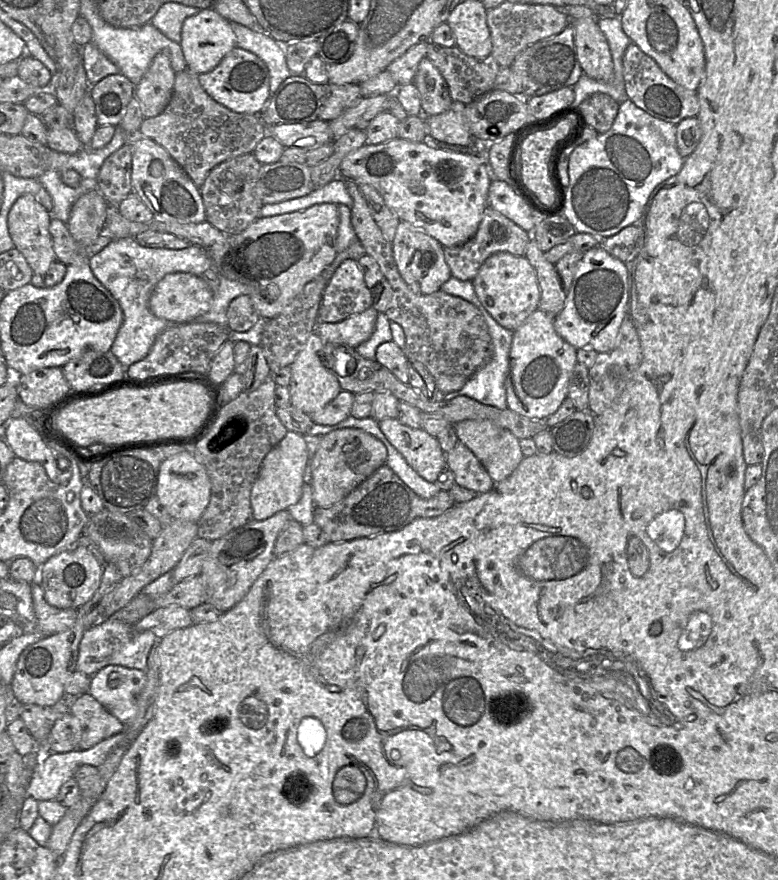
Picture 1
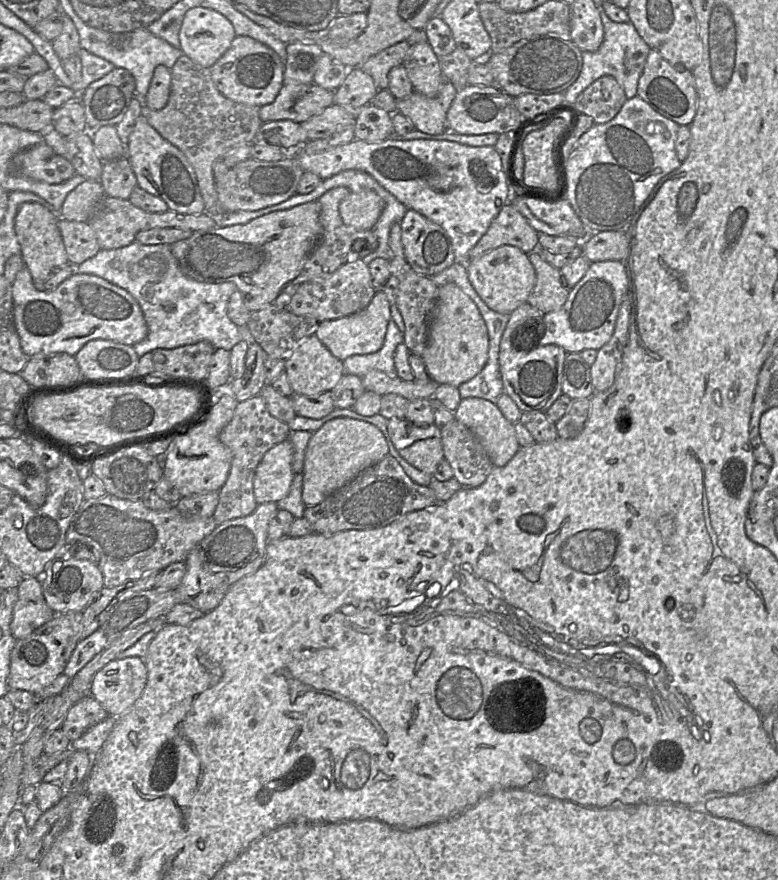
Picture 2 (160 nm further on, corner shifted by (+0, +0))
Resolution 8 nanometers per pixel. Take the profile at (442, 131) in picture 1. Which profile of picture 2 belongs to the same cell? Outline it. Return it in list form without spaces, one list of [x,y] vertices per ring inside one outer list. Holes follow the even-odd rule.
[[[444,81],[436,97],[430,98],[417,92],[397,99],[397,112],[406,116],[415,129],[426,134],[438,135],[447,131],[447,112],[458,90]]]

